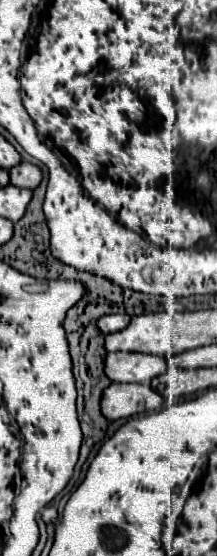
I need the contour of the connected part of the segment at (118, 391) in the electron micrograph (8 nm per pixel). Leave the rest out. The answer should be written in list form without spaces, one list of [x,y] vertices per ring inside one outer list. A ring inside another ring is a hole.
[[[112,384],[102,396],[102,414],[108,420],[128,418],[140,412],[158,410],[162,406],[162,394],[154,392],[148,384]]]

